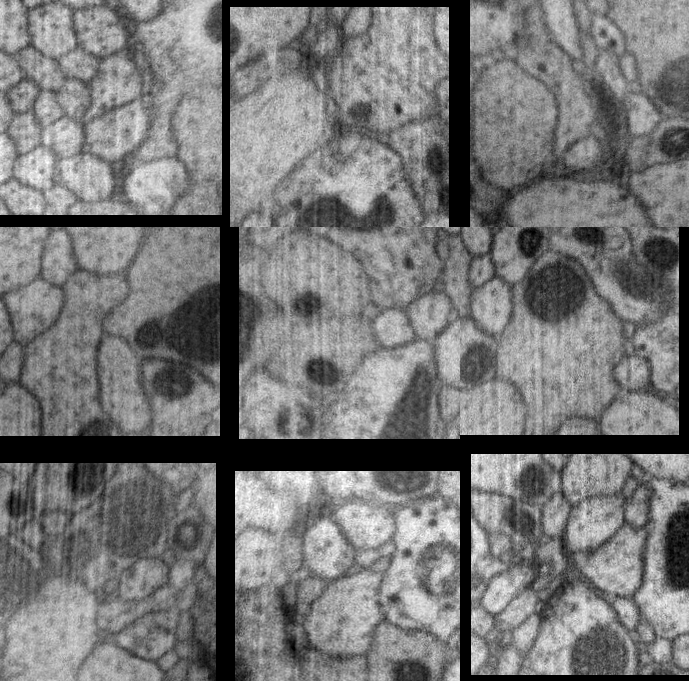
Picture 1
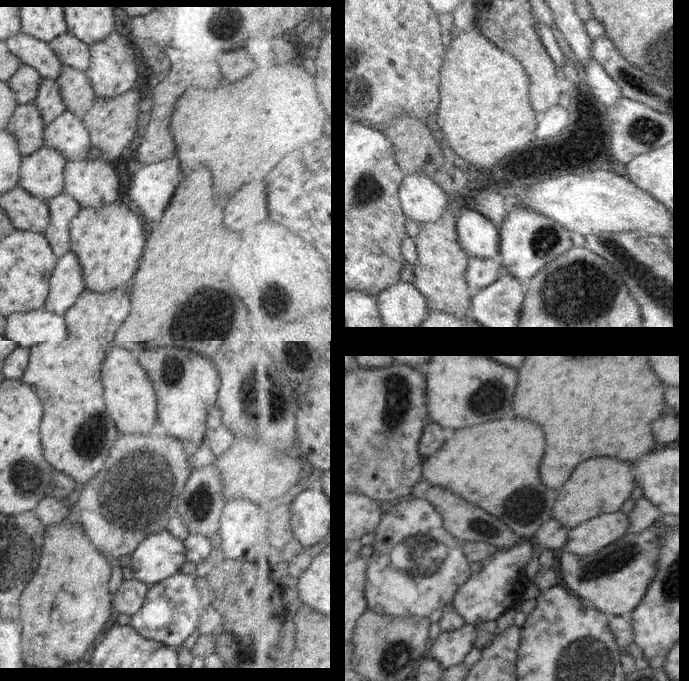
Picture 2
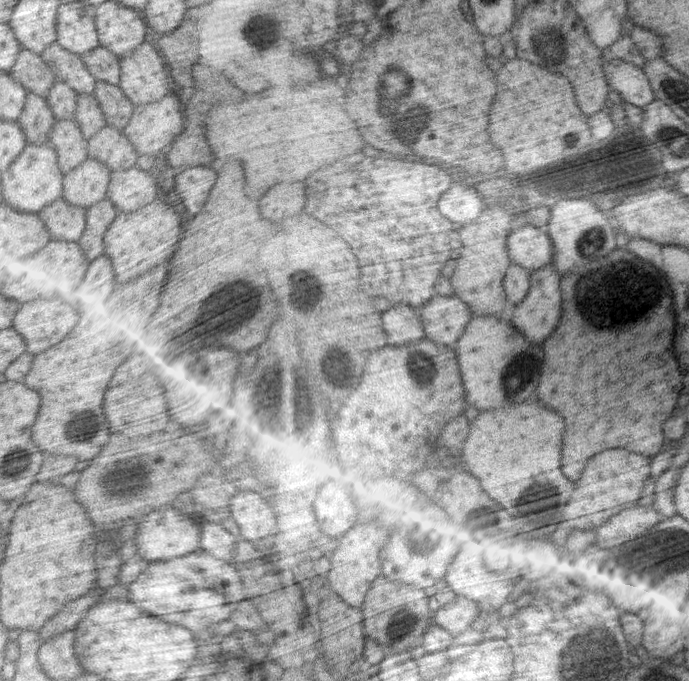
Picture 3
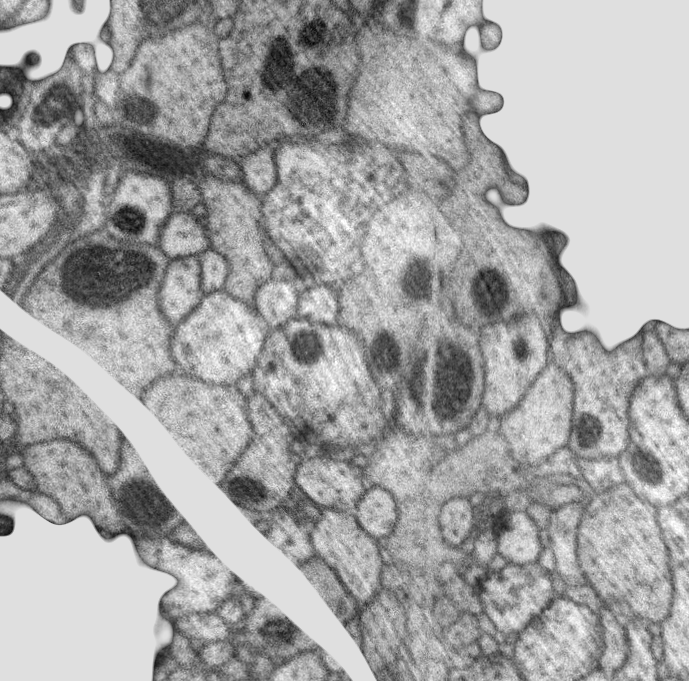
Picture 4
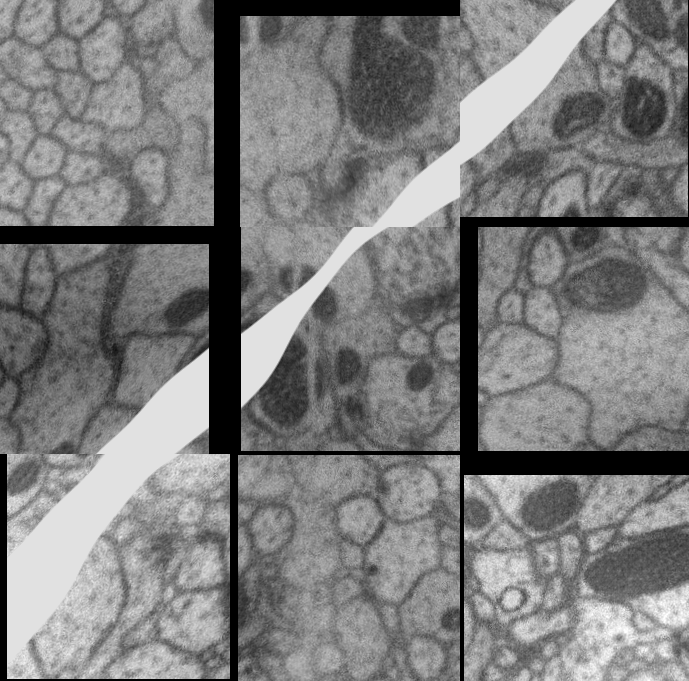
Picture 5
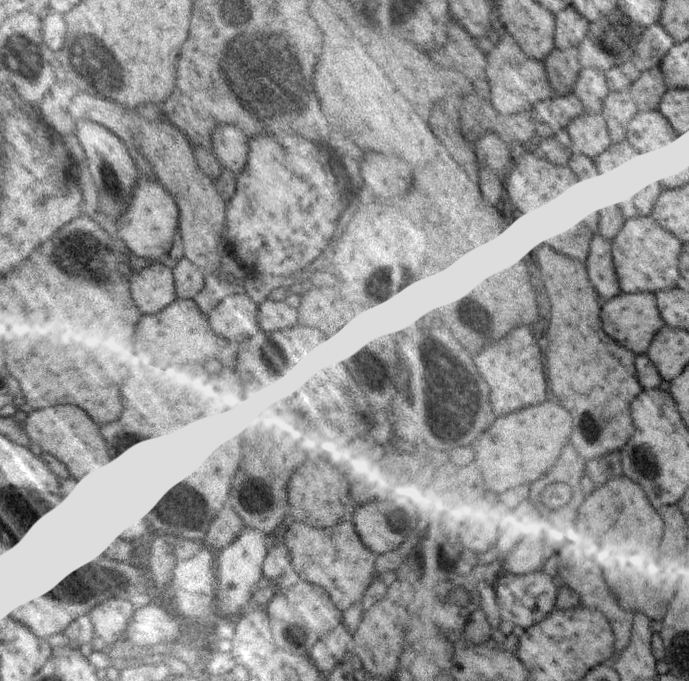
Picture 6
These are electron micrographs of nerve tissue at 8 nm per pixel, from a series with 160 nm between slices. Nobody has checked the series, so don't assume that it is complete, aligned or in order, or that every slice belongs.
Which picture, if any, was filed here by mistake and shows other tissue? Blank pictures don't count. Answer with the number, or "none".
none

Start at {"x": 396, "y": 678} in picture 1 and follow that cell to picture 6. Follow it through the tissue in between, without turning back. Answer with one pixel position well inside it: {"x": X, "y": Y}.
{"x": 300, "y": 617}

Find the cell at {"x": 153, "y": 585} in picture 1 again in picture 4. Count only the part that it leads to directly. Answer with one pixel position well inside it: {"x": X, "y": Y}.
{"x": 519, "y": 536}

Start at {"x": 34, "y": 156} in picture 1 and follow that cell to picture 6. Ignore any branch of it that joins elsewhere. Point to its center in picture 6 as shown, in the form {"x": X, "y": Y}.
{"x": 592, "y": 137}

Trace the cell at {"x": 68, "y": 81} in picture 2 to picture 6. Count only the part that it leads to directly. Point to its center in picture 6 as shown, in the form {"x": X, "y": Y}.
{"x": 565, "y": 66}

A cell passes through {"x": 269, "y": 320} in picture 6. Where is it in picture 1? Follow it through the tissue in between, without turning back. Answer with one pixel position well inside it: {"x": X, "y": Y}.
{"x": 391, "y": 329}

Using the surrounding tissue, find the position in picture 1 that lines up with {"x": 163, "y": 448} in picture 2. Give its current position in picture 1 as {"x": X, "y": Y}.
{"x": 161, "y": 471}

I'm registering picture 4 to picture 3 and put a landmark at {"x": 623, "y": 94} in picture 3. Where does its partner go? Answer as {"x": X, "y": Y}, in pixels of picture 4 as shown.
{"x": 88, "y": 68}

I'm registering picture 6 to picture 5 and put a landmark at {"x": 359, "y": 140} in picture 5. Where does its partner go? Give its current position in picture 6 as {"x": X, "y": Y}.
{"x": 304, "y": 127}

